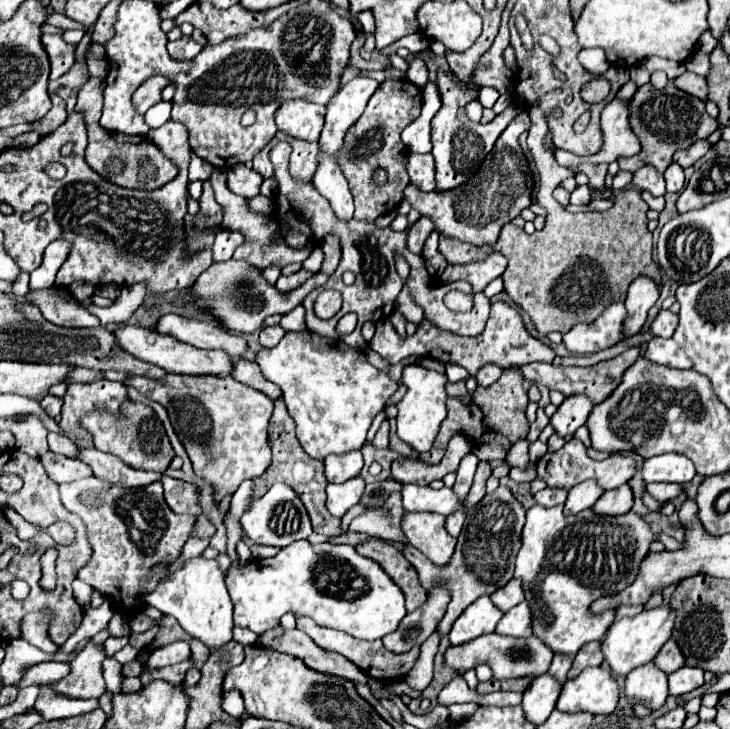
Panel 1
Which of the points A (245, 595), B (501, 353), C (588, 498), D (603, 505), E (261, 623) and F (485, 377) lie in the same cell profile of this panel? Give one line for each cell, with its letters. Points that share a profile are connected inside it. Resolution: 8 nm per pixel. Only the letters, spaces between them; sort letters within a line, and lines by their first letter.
A E
B
C
D
F

